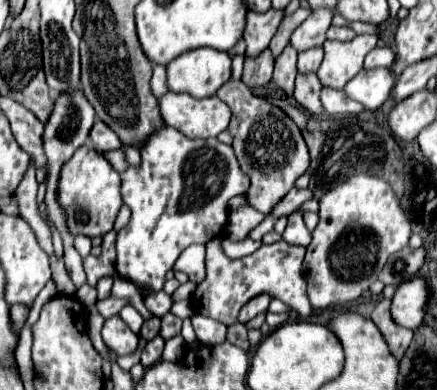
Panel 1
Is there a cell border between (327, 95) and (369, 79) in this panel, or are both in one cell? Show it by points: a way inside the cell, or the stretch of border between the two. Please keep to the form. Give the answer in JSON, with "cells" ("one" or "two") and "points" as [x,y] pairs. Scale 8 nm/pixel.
{"cells":"two","points":[[343,90],[344,94],[348,98],[351,98],[353,101],[359,102],[362,106],[364,106],[366,112]]}

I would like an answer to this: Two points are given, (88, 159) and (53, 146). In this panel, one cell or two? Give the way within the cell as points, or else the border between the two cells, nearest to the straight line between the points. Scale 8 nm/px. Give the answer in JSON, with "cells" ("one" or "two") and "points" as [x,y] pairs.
{"cells":"two","points":[[77,235],[71,231],[68,211],[59,201],[60,172],[63,170],[66,162],[72,158],[74,152],[80,146],[88,143]]}

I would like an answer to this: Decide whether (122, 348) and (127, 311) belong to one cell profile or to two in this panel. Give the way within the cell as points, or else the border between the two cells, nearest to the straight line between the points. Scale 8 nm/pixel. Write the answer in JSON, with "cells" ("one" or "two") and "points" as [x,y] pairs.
{"cells":"two","points":[[119,314],[122,317],[122,320],[126,322],[126,324],[130,327],[130,330],[132,330],[132,332],[135,332],[136,334],[139,334]]}

